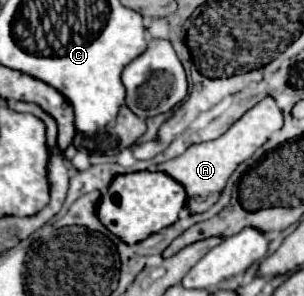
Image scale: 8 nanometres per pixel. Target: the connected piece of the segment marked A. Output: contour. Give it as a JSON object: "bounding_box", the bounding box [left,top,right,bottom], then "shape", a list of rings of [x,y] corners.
{"bounding_box":[159,98,283,214],"shape":[[[265,98],[255,108],[251,108],[245,116],[241,116],[223,136],[219,136],[217,140],[211,140],[211,142],[193,144],[181,156],[159,164],[159,170],[167,172],[169,176],[173,176],[177,182],[181,182],[185,186],[187,208],[191,212],[195,212],[195,214],[205,212],[219,200],[219,196],[221,196],[229,176],[235,172],[235,168],[241,162],[245,162],[247,158],[251,158],[253,152],[257,148],[261,148],[269,140],[269,136],[275,130],[279,130],[281,126],[283,126],[283,112],[279,110],[279,106],[275,104],[273,98]]]}

